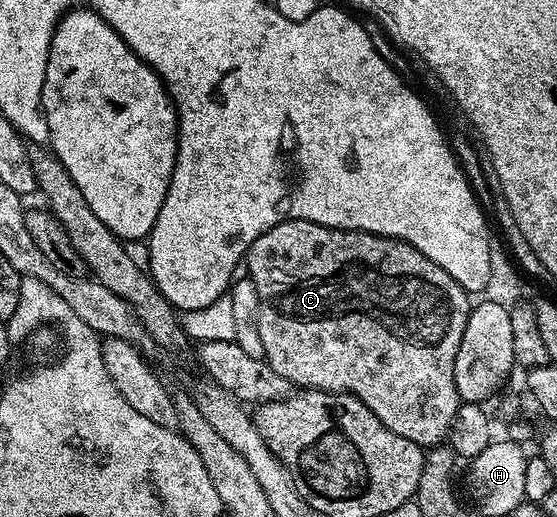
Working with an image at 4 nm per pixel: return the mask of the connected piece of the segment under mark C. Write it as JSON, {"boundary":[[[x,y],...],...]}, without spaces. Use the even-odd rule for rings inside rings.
{"boundary":[[[285,220],[253,240],[245,255],[245,274],[257,288],[261,344],[265,344],[263,358],[271,365],[273,372],[277,372],[277,376],[285,376],[285,380],[289,380],[295,388],[328,390],[357,396],[373,412],[373,416],[377,416],[377,420],[381,420],[381,424],[389,428],[389,432],[397,432],[397,436],[405,436],[405,440],[413,440],[413,444],[418,446],[437,446],[448,437],[451,421],[461,404],[454,384],[454,361],[457,359],[458,345],[465,333],[473,302],[467,290],[461,288],[461,284],[457,284],[457,280],[453,280],[453,276],[449,276],[445,268],[433,264],[429,256],[417,252],[417,248],[413,248],[408,242],[396,242],[393,238],[360,230],[329,228],[313,224],[309,220]]]}

